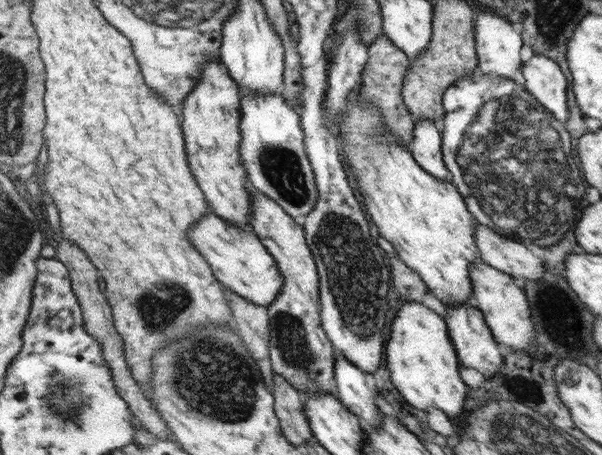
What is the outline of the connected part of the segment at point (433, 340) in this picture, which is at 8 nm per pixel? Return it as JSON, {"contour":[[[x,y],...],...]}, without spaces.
{"contour":[[[400,300],[393,316],[384,356],[391,381],[414,408],[438,408],[451,420],[464,414],[466,383],[460,376],[459,358],[449,337],[443,315],[416,301]]]}

